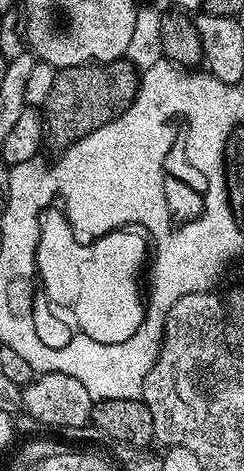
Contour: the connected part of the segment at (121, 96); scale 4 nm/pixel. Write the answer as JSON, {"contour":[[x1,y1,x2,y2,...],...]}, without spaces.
{"contour":[[127,60,57,69,54,88,50,88,50,96,46,96,42,107,47,145,73,146,78,140,90,136,90,132,110,124,136,99,139,87,140,74]]}

